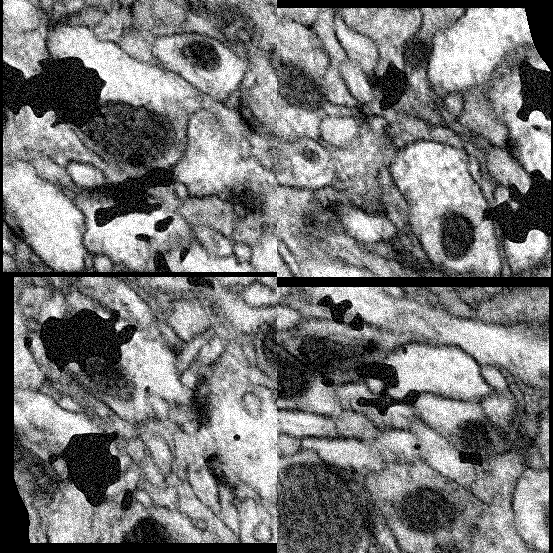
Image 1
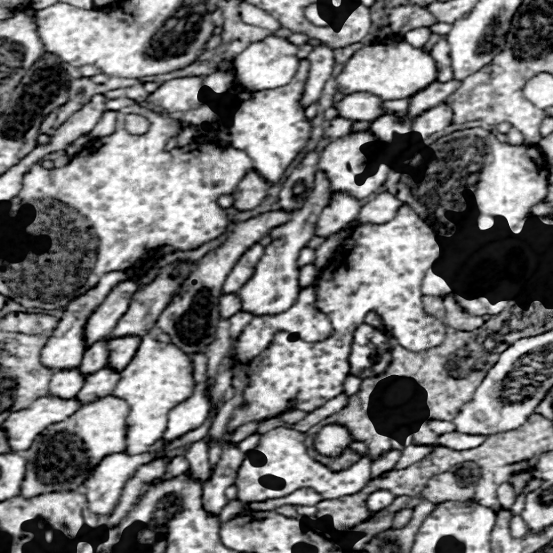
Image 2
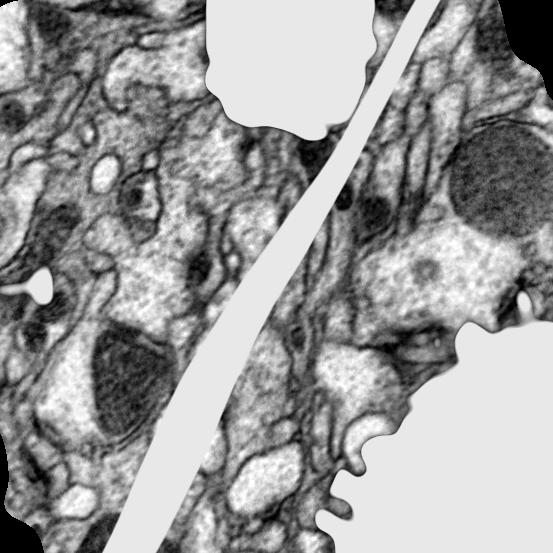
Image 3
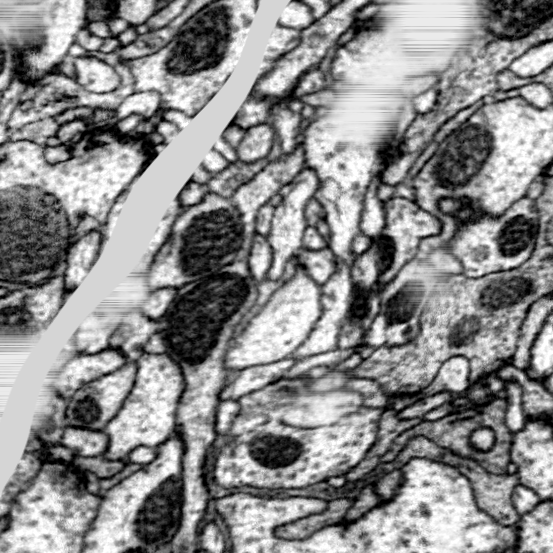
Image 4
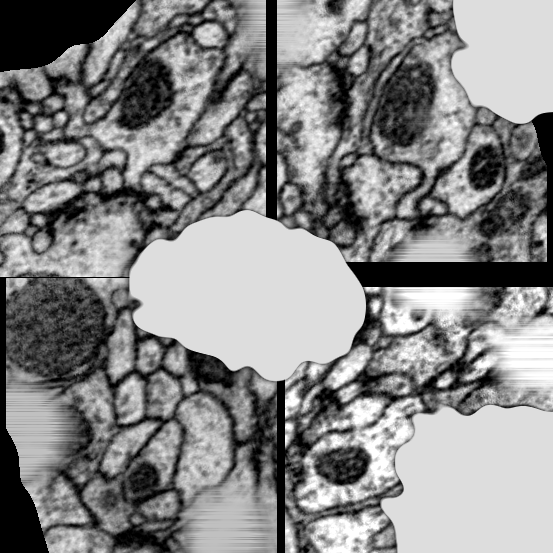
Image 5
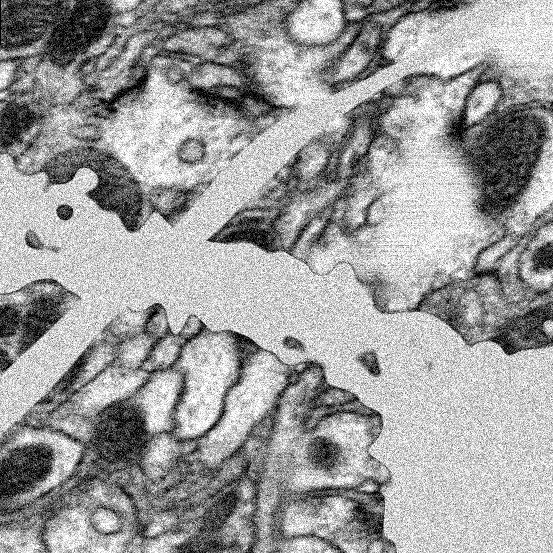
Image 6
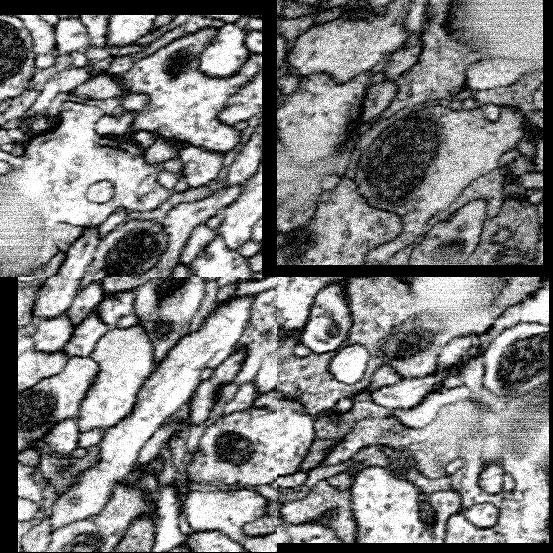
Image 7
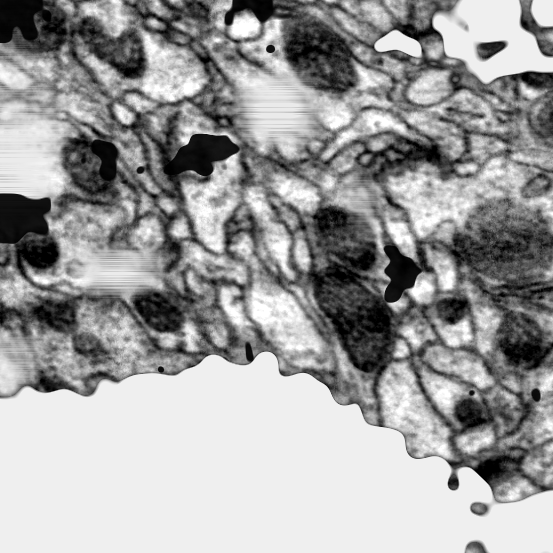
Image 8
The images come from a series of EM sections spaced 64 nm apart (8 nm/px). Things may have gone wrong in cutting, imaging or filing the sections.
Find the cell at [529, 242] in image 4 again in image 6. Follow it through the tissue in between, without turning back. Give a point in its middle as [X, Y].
[551, 254]

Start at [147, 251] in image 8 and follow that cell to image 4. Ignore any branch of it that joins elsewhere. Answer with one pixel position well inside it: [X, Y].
[407, 223]

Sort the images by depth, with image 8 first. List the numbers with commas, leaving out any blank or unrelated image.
8, 4, 5, 1, 7, 6, 3, 2

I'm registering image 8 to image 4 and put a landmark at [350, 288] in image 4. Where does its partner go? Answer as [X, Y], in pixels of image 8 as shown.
[216, 293]

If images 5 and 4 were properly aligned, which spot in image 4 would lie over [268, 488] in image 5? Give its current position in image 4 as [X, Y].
[196, 461]

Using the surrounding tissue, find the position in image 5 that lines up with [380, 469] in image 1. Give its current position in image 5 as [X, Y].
[105, 393]

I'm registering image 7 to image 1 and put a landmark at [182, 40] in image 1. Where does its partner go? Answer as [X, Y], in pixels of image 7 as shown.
[472, 235]

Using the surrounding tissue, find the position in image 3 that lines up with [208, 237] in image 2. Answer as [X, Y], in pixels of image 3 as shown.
[360, 254]

